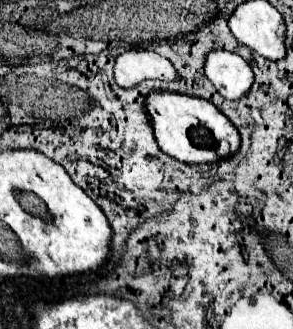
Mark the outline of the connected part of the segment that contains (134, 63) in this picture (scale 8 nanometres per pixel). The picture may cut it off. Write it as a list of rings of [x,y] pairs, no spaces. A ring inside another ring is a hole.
[[[132,49],[118,55],[114,71],[116,71],[116,83],[120,87],[134,87],[144,79],[164,79],[164,81],[178,79],[168,59],[146,49]]]

